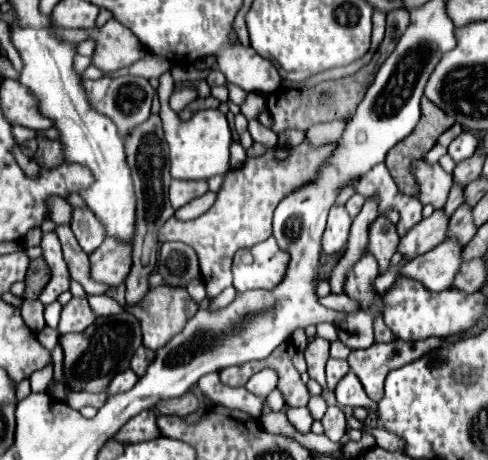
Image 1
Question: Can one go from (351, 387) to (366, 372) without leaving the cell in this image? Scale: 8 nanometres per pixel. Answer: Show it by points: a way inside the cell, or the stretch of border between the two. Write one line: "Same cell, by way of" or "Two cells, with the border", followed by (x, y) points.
Two cells, with the border (350, 372), (353, 372), (360, 380), (368, 397), (372, 401), (377, 402)

